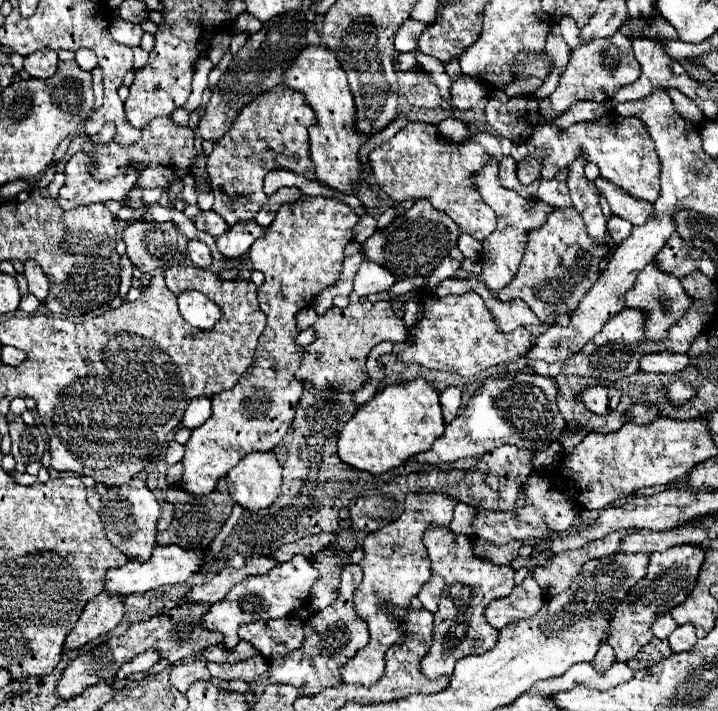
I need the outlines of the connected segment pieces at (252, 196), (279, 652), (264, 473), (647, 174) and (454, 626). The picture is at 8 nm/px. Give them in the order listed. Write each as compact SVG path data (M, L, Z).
M285 84L275 86L269 92L259 94L251 104L247 104L241 114L235 118L235 124L231 130L213 144L213 152L207 158L207 170L211 178L211 190L215 196L213 210L223 216L223 220L233 226L239 220L253 220L261 206L267 202L267 196L263 194L263 176L273 168L285 168L293 170L297 174L303 174L313 180L313 166L309 160L309 128L317 122L313 108L309 108L303 92L297 92L293 88L287 88Z
M279 618L240 626L240 639L249 640L267 660L283 658L287 652L299 648L303 640L303 622L297 618Z
M251 452L229 474L229 494L243 508L257 512L281 494L281 464L273 452Z
M617 114L615 118L601 116L589 122L577 122L563 134L553 126L539 124L531 138L535 146L547 150L547 158L541 166L541 178L553 178L557 170L571 166L583 154L585 162L595 164L605 180L613 182L633 198L655 202L659 196L659 158L655 144L639 118L625 118Z
M435 526L423 534L423 544L431 558L431 574L443 576L447 584L439 600L439 610L435 612L433 644L421 664L423 676L437 680L439 676L449 678L459 658L467 654L483 654L495 646L497 630L483 620L483 612L491 600L507 596L515 582L511 566L497 566L489 560L479 560L479 556L471 552L471 538L465 534L455 534L449 528Z

